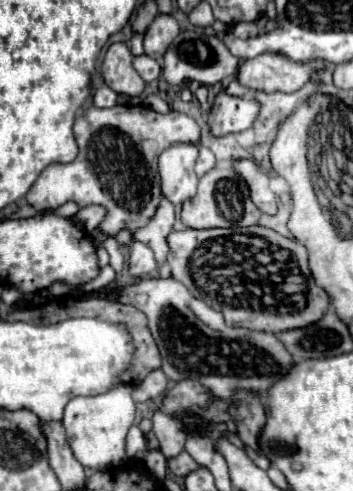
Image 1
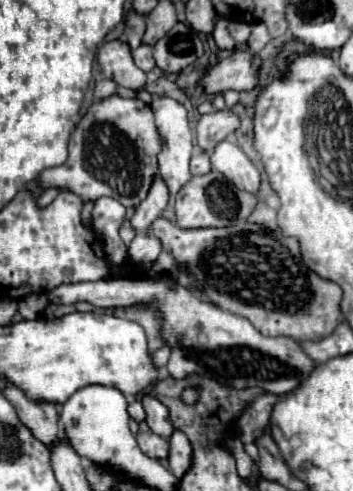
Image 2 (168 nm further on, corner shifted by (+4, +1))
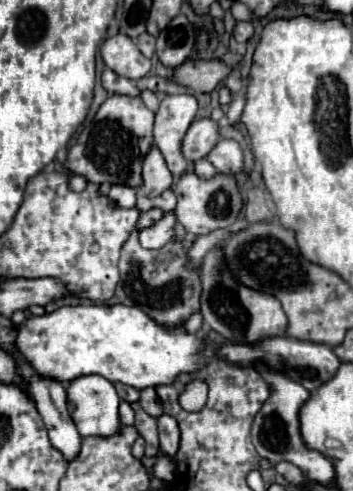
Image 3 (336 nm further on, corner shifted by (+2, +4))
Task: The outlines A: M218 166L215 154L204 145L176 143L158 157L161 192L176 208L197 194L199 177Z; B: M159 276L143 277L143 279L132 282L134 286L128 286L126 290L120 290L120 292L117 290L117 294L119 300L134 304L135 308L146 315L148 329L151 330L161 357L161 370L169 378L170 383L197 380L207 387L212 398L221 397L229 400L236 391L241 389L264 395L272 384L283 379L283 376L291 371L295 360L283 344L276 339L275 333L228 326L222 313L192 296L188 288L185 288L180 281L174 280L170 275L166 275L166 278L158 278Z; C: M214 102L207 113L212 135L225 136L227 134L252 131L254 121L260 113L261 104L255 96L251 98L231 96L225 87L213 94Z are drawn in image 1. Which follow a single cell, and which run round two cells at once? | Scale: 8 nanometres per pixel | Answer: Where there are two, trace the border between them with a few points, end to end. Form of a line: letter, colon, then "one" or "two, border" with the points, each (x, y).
A: two, border (199, 147), (194, 163), (194, 171), (199, 176)
B: one
C: one

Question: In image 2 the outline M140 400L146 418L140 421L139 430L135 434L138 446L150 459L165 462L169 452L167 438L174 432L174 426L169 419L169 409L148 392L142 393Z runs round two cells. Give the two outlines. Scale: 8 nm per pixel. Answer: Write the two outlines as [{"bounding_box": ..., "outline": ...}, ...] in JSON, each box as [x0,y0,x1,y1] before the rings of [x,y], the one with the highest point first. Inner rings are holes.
[{"bounding_box":[140,392,174,438],"outline":[[[148,392],[142,393],[140,400],[144,407],[145,420],[150,430],[157,435],[161,435],[161,437],[170,438],[170,435],[174,432],[174,426],[172,426],[169,419],[169,409],[161,401],[149,395]]]},{"bounding_box":[135,420,169,462],"outline":[[[146,420],[140,421],[139,430],[135,434],[138,446],[144,455],[150,457],[150,459],[156,459],[157,461],[165,462],[168,457],[169,444],[168,440],[161,435],[150,430]]]}]

